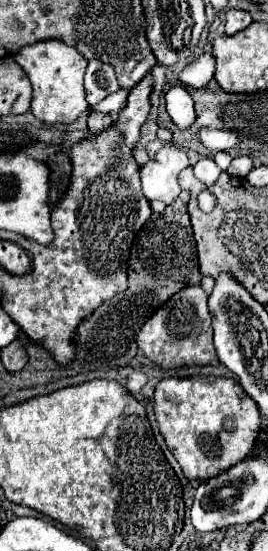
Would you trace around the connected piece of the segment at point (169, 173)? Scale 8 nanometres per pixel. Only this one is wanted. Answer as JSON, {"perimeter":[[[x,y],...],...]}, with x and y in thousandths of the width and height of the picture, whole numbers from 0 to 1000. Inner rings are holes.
{"perimeter":[[[612,263],[604,270],[590,270],[582,285],[522,303],[537,358],[560,365],[597,361],[619,372],[649,368],[649,361],[672,354],[664,314],[701,299],[709,299],[709,285],[694,274],[649,263]]]}

